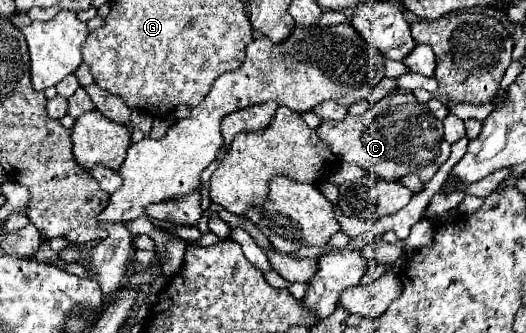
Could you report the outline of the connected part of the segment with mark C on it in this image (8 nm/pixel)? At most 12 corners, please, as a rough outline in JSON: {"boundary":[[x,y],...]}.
{"boundary":[[412,93],[322,121],[336,157],[386,181],[430,181],[444,125]]}

